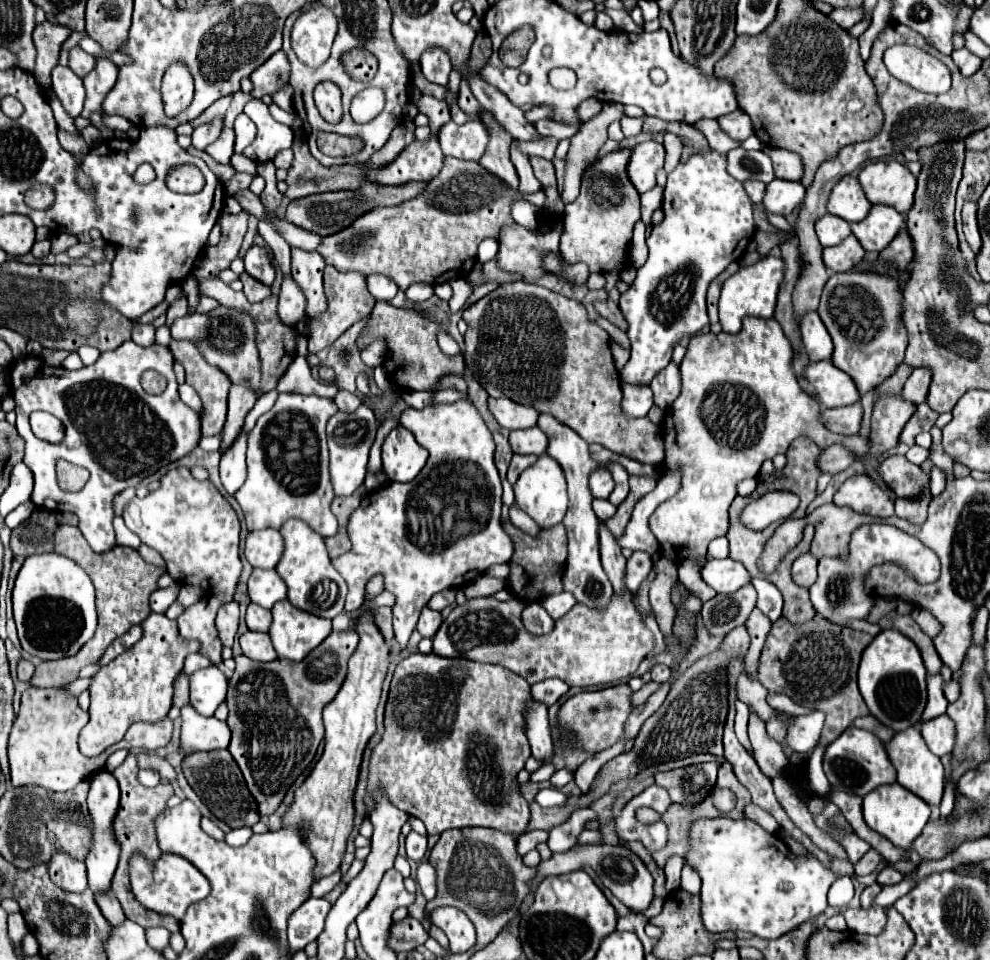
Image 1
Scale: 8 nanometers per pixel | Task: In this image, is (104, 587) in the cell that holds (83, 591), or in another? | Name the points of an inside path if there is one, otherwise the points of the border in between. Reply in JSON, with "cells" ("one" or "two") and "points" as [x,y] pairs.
{"cells":"two","points":[[83,646],[96,633],[98,621],[95,586],[87,573],[75,561],[54,552]]}

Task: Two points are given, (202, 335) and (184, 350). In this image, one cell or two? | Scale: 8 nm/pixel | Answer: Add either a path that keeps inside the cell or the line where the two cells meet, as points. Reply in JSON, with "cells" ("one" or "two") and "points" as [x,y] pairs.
{"cells":"two","points":[[173,338],[192,341],[201,350],[202,356],[211,365],[217,366],[222,372],[225,372],[232,382]]}

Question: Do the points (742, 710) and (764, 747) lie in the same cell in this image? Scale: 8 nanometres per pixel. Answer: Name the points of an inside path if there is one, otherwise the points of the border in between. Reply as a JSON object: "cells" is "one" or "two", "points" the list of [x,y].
{"cells":"two","points":[[750,710],[748,718],[748,736],[754,751],[753,757]]}

